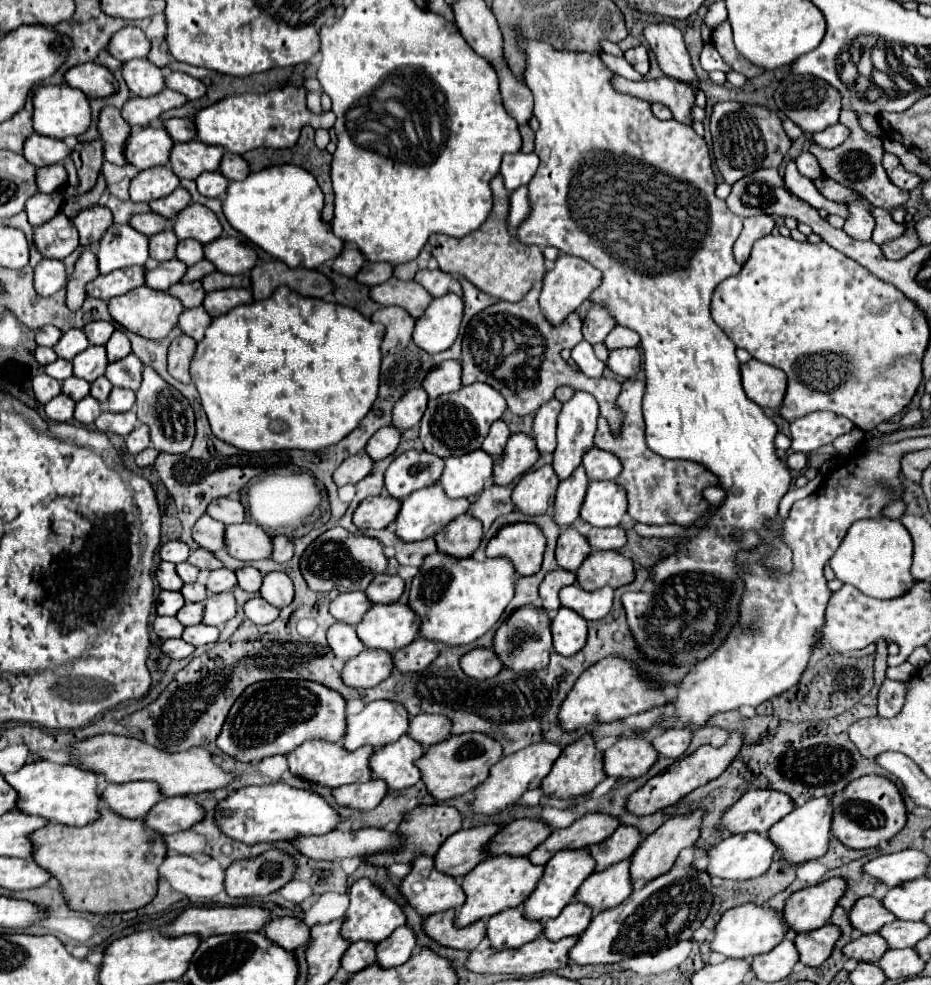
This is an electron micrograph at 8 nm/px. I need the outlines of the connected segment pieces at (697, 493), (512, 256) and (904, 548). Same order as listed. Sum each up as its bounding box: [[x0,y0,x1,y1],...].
[[595,378,719,524],[429,174,547,302],[831,518,915,598]]

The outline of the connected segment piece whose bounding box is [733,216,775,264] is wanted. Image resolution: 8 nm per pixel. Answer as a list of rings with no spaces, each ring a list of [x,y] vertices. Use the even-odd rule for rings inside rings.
[[[755,216],[755,218],[745,218],[743,220],[743,230],[741,230],[741,234],[739,234],[739,238],[733,246],[733,256],[735,256],[737,264],[743,264],[749,258],[753,244],[759,238],[771,234],[773,226],[775,224],[773,224],[771,216]]]

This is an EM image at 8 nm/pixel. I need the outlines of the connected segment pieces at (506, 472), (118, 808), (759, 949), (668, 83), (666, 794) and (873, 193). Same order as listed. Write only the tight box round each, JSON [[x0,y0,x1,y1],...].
[[493,432,541,484],[101,780,161,818],[711,904,789,958],[613,74,695,124],[627,732,743,816],[809,110,909,210]]

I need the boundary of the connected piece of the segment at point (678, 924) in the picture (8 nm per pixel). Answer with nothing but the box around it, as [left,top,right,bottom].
[569,866,713,964]

